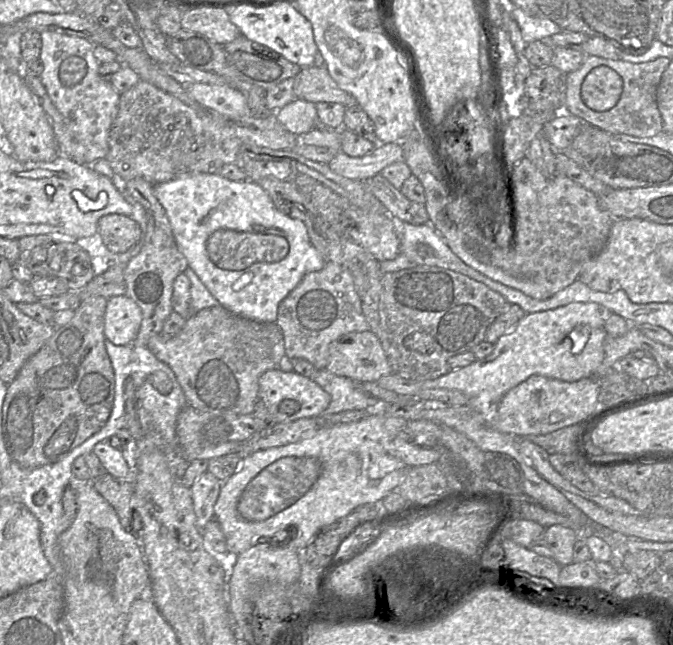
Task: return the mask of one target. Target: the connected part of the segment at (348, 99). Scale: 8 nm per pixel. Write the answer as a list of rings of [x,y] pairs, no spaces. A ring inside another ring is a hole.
[[[304,67],[294,77],[295,99],[314,104],[319,102],[339,103],[345,107],[358,105],[356,99],[340,89],[326,67]]]

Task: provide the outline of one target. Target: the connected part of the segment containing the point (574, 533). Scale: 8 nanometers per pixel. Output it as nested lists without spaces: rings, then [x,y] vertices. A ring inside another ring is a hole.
[[[561,525],[546,527],[544,539],[552,551],[552,559],[561,566],[573,563],[573,548],[579,537],[577,529]]]

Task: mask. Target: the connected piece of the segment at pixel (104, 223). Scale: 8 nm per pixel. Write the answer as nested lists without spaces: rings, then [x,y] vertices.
[[[108,214],[99,219],[98,233],[109,251],[121,254],[138,243],[141,228],[130,216]]]

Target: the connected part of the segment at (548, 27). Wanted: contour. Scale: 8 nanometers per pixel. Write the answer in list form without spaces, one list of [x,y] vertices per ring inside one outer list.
[[[517,6],[509,7],[526,44],[537,40],[548,42],[550,36],[562,31],[555,22],[543,15],[529,15]]]

